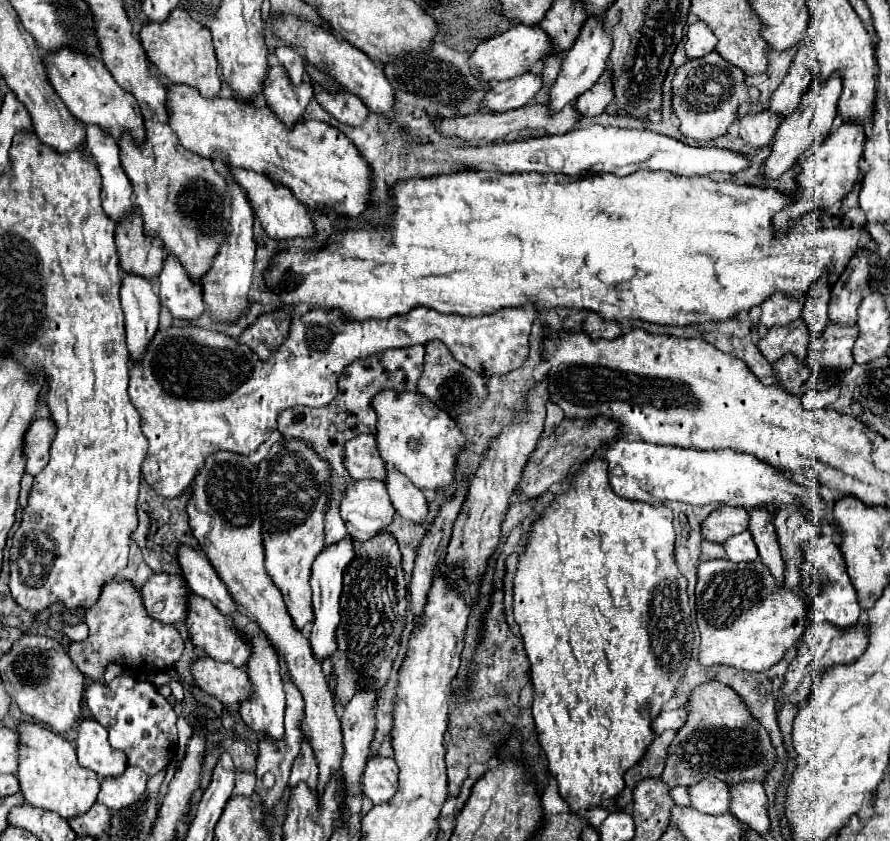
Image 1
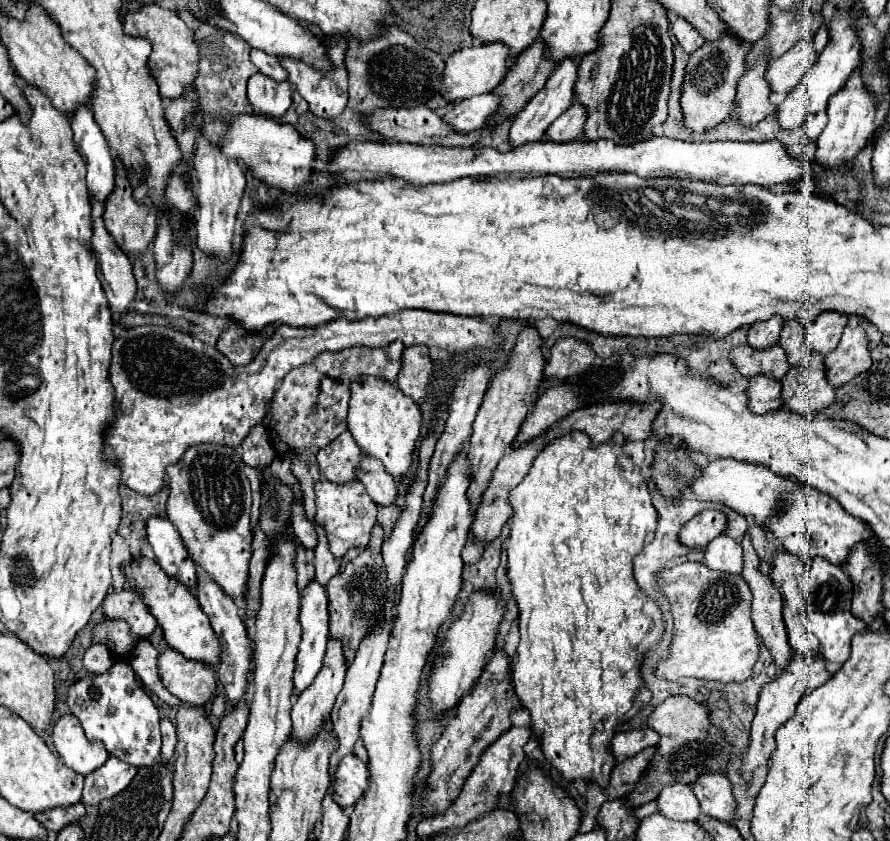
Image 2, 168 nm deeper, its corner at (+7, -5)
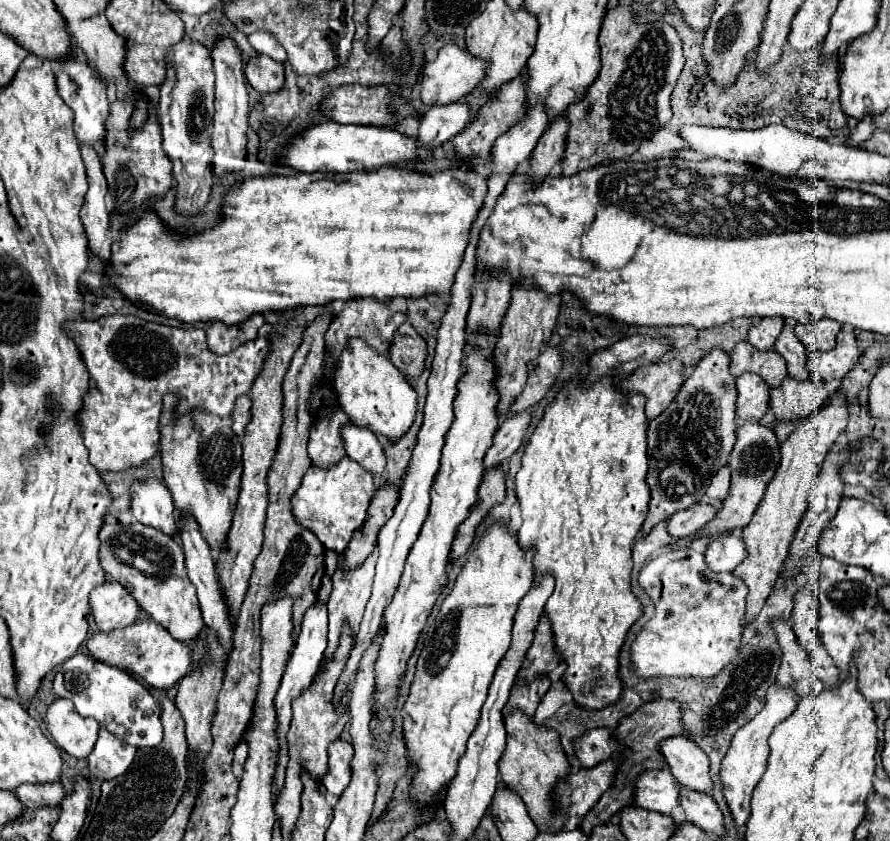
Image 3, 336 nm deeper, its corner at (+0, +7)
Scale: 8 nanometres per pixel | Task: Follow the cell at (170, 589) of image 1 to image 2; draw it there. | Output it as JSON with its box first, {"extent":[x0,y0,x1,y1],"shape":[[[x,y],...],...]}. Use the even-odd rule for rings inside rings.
{"extent":[102,589,156,637],"shape":[[[124,589],[120,593],[110,593],[102,603],[104,615],[112,619],[124,619],[130,623],[132,635],[148,637],[156,627],[156,617],[148,611],[144,605],[144,599],[140,599],[140,593],[134,589]]]}

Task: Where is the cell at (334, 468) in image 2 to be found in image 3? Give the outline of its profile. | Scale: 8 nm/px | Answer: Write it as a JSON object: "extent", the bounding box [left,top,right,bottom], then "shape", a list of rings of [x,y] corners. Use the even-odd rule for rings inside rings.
{"extent":[309,409,347,467],"shape":[[[335,409],[331,413],[331,419],[319,419],[309,433],[309,457],[311,463],[317,467],[331,467],[339,459],[345,457],[343,441],[341,441],[341,427],[347,423],[347,415],[343,409]]]}

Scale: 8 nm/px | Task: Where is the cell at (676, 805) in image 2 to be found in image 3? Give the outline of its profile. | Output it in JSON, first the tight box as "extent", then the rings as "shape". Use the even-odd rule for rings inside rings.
{"extent":[633,771,679,815],"shape":[[[645,771],[635,779],[633,803],[647,811],[669,815],[679,805],[679,783],[671,771]]]}

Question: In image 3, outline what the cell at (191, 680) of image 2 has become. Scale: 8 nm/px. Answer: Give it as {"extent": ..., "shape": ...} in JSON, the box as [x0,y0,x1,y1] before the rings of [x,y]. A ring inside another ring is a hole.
{"extent":[87,621,193,689],"shape":[[[137,621],[131,627],[115,629],[109,633],[97,631],[91,639],[87,639],[87,649],[97,661],[131,671],[155,689],[171,689],[181,677],[185,677],[193,669],[191,651],[181,641],[173,639],[155,621]]]}

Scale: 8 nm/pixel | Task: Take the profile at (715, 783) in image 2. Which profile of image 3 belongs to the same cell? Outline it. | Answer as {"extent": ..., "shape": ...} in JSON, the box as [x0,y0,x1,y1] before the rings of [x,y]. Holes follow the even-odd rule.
{"extent":[659,737,713,793],"shape":[[[667,737],[663,743],[659,743],[659,751],[663,753],[671,775],[675,775],[681,785],[703,793],[711,789],[713,783],[709,777],[709,759],[687,737]]]}

